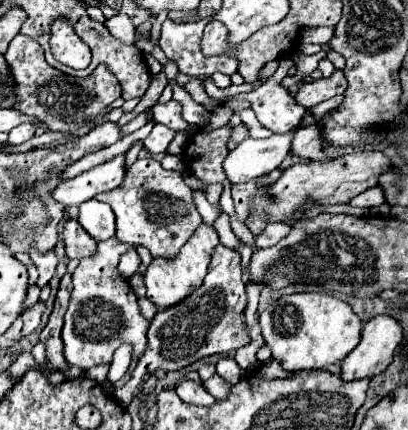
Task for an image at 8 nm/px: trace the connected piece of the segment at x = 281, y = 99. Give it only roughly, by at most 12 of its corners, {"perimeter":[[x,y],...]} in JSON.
{"perimeter":[[294,62],[273,76],[245,100],[257,120],[277,132],[301,124],[305,108],[281,86]]}

